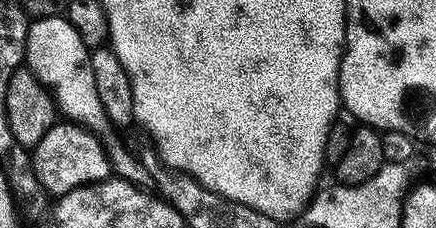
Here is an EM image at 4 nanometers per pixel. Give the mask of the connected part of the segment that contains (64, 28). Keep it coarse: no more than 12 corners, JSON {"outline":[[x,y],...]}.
{"outline":[[65,16],[26,28],[25,65],[57,113],[102,142],[117,177],[151,181],[96,93],[91,47]]}

